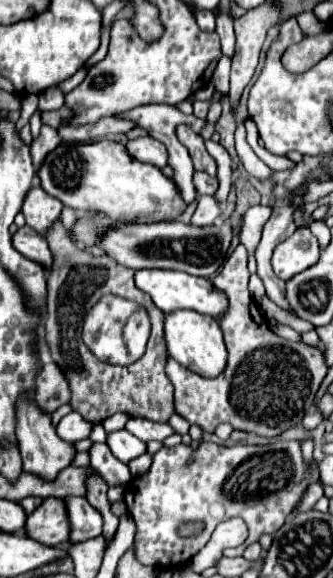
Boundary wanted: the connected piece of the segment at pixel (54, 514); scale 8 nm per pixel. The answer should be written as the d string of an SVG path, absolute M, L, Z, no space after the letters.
M46 498L24 524L24 532L28 538L44 546L58 546L68 542L68 516L66 506L60 498Z

